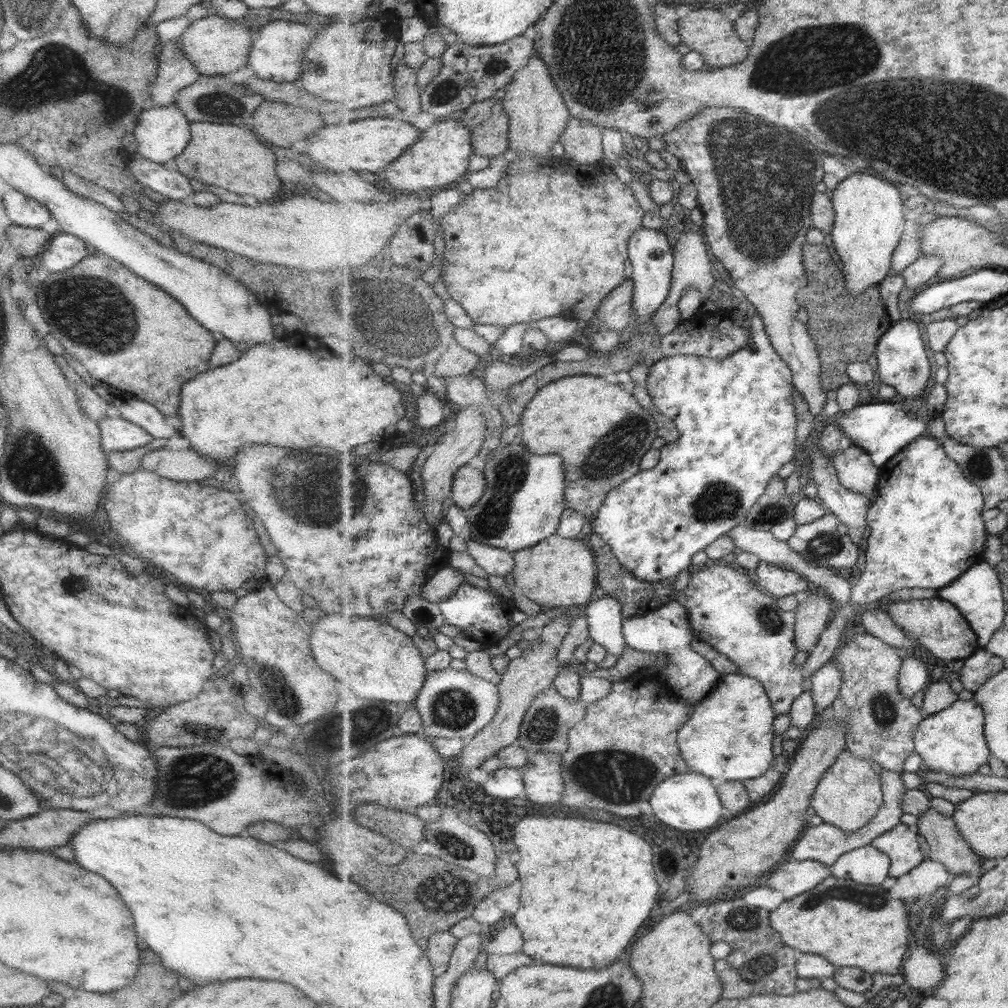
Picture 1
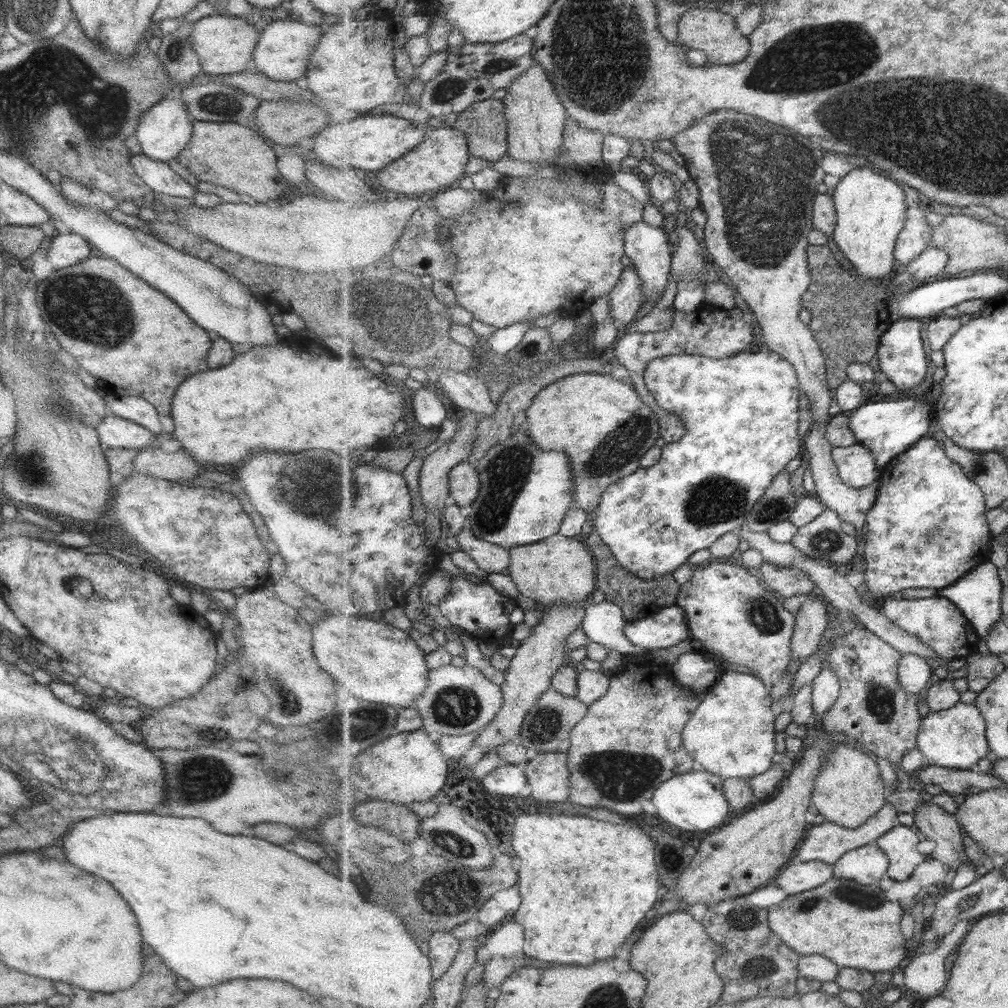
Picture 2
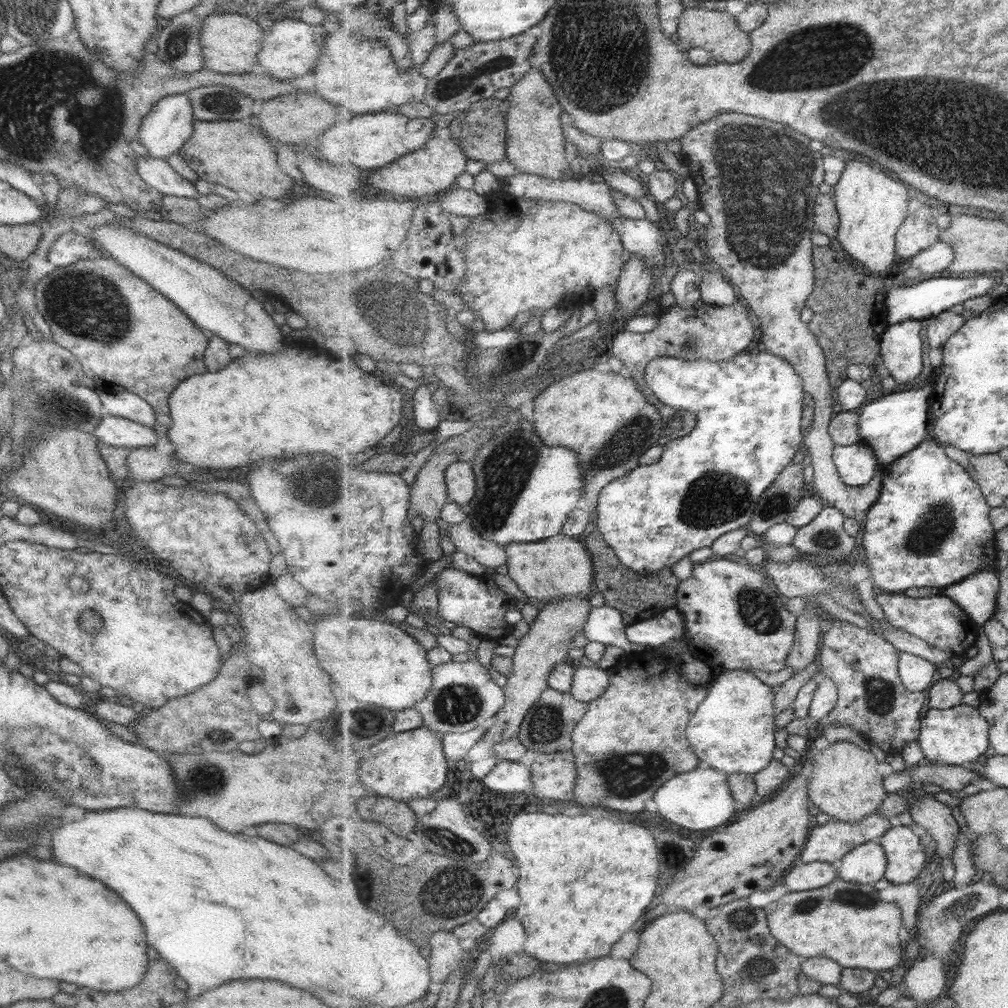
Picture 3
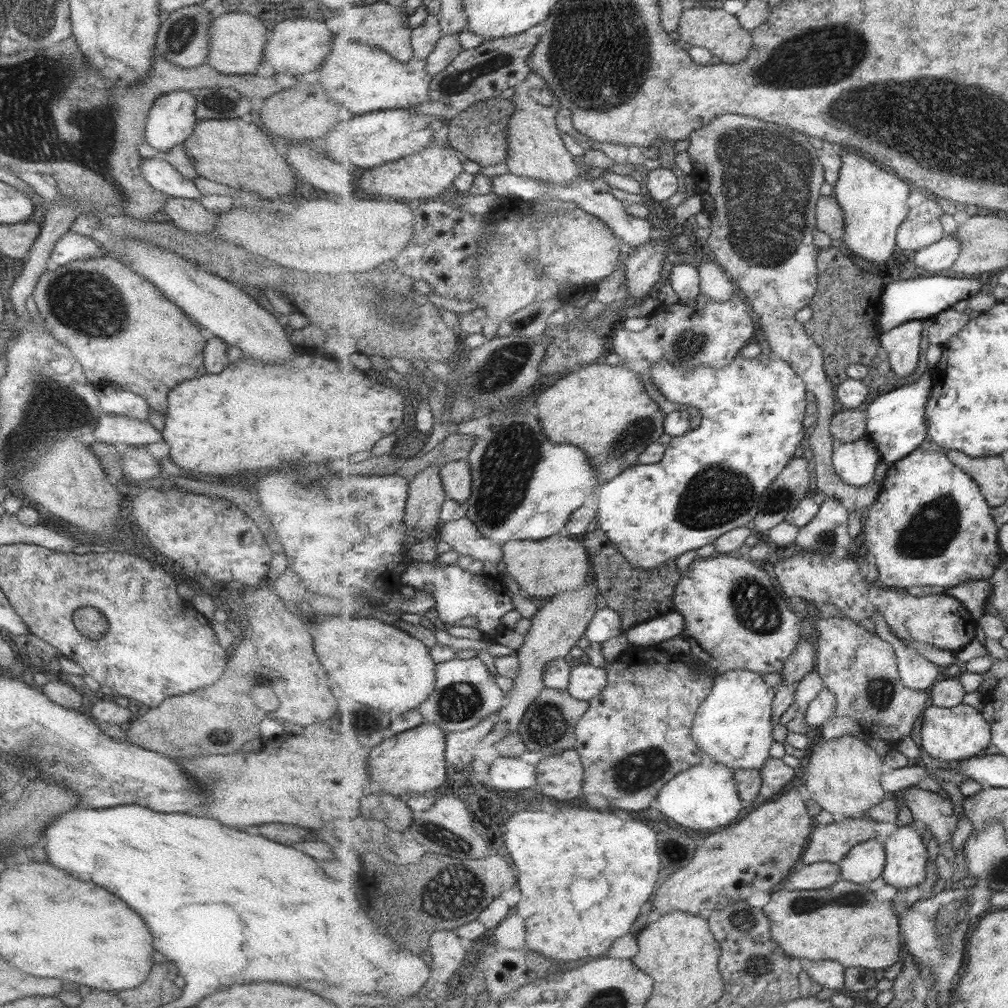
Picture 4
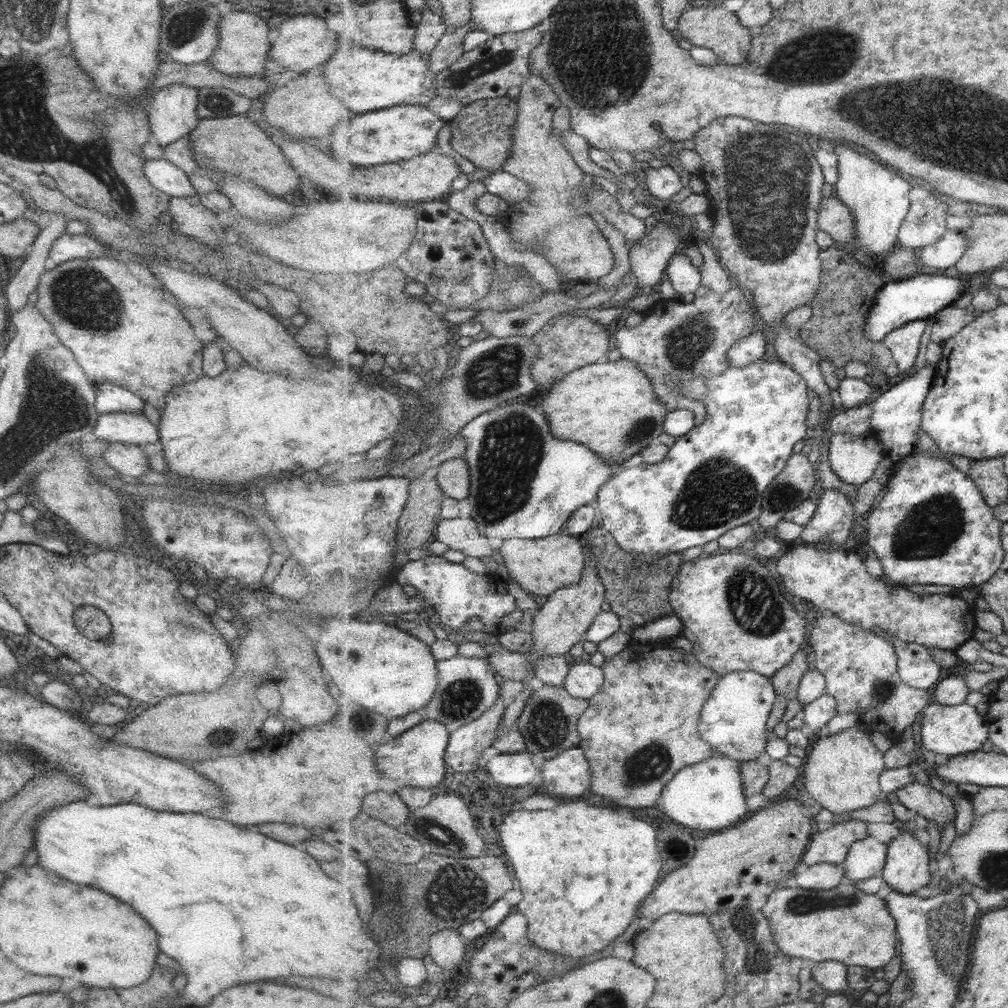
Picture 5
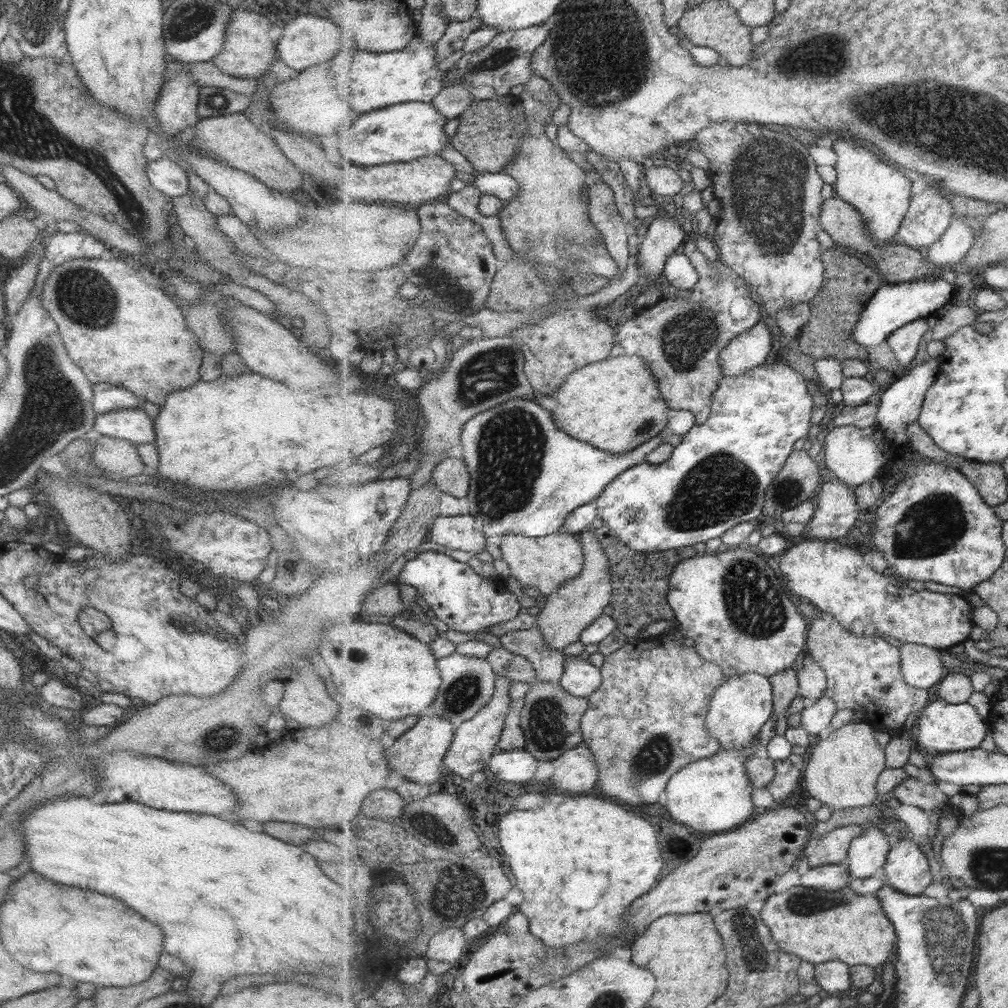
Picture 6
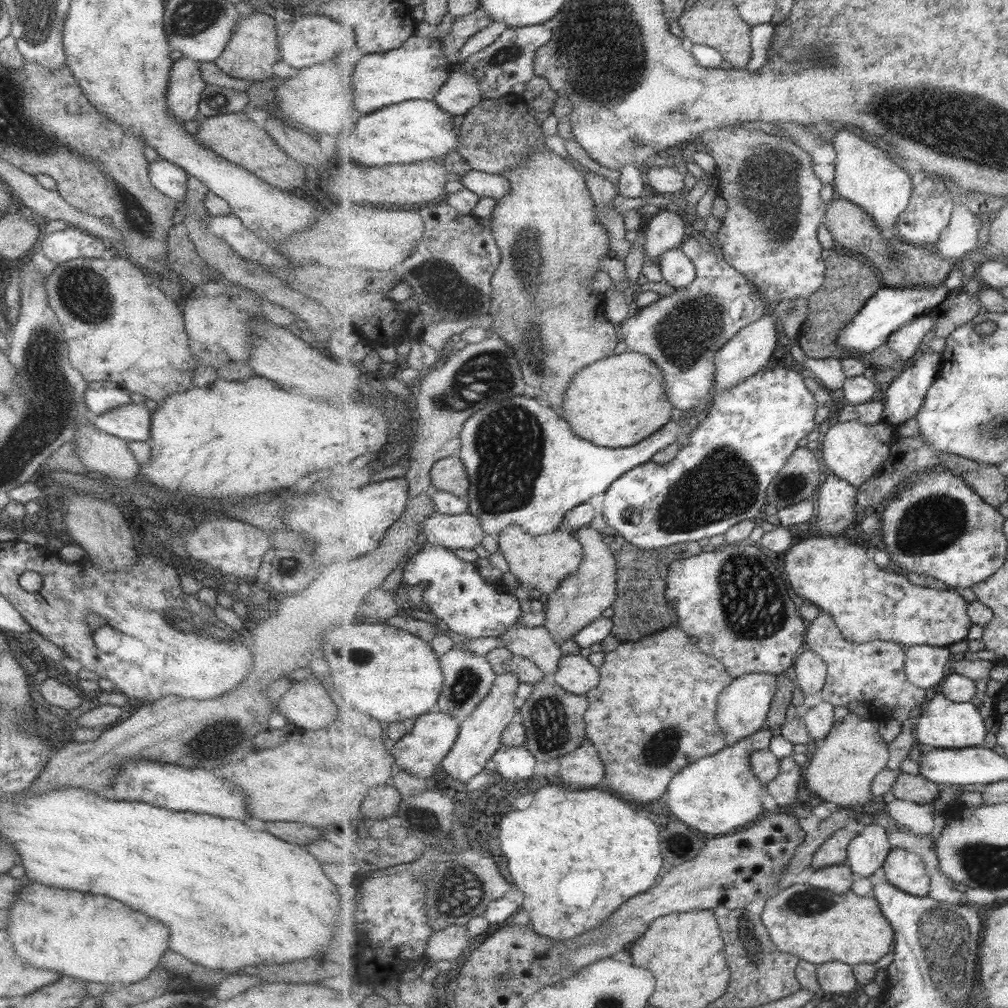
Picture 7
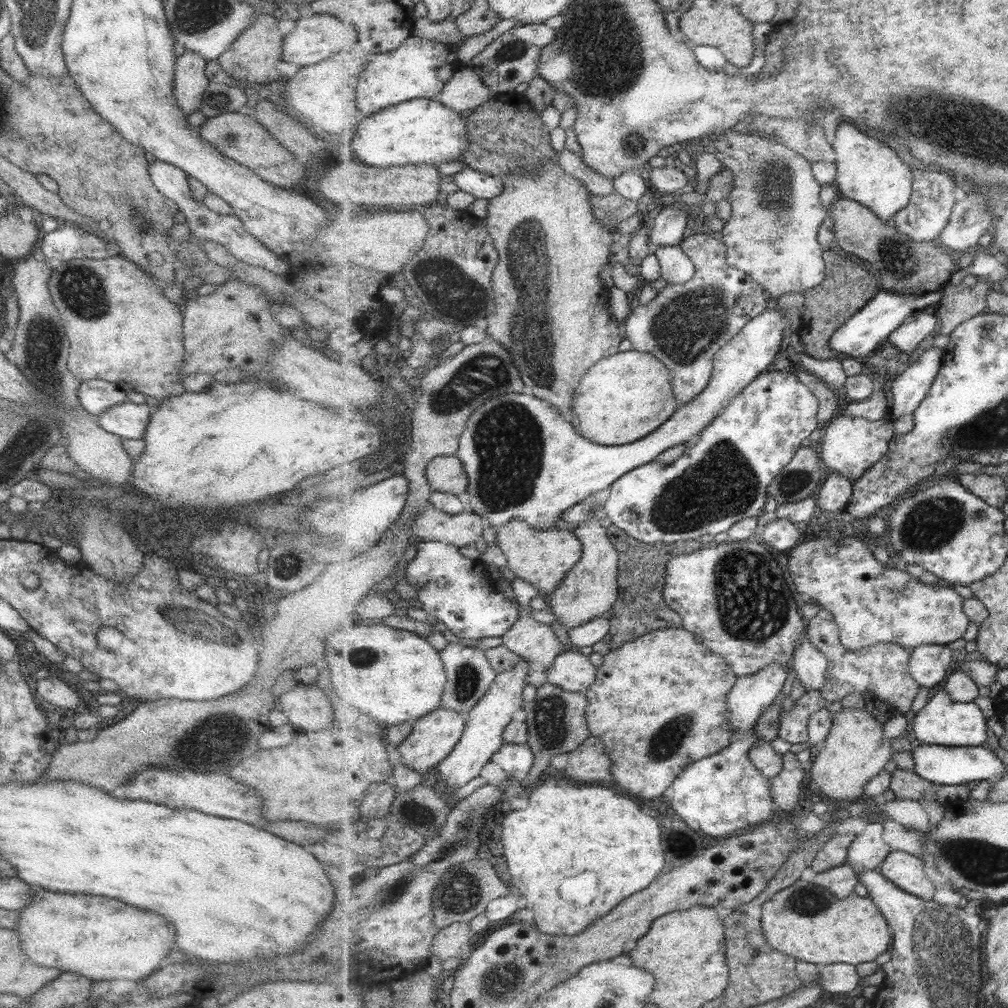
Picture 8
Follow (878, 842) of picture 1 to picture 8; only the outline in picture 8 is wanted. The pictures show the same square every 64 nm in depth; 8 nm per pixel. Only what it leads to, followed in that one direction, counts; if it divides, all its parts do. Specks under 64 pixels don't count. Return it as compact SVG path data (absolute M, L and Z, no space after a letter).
M891 851L879 870L899 888L909 891L918 898L931 900L935 894L933 881L925 874L923 860L905 851Z

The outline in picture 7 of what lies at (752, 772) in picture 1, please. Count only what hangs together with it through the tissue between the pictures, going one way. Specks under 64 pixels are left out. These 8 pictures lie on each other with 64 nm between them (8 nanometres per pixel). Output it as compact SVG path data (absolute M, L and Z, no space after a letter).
M767 672L745 674L735 678L733 683L719 697L717 705L717 726L727 736L728 746L735 746L737 742L758 733L765 725L767 714L772 709L775 692L778 692L777 676L779 674L767 674Z

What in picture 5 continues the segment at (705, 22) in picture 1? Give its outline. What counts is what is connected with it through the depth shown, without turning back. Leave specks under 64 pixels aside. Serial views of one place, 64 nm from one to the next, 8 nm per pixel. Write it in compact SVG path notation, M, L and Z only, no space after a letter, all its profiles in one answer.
M703 4L689 8L680 18L678 28L681 40L687 46L701 46L715 51L720 61L728 64L746 62L753 50L753 34L749 27L743 26L735 12L725 10L723 5Z

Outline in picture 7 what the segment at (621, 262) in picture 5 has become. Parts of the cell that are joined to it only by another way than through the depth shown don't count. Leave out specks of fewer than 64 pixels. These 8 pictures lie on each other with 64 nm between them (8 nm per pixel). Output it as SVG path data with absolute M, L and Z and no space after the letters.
M581 170L580 172L586 176L586 183L595 204L594 212L597 219L609 230L612 256L625 262L629 252L631 252L632 244L625 240L627 238L625 220L619 218L615 208L613 208L613 198L617 196L618 189L615 189L615 186L603 176L597 176L591 171L590 174Z

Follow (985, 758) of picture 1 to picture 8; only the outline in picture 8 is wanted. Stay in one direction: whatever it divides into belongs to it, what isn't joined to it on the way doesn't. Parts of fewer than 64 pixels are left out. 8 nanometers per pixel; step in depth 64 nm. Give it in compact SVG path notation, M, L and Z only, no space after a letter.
M944 690L933 696L917 712L911 732L924 744L939 746L981 746L987 740L989 718L983 716L981 708L975 702L955 702Z

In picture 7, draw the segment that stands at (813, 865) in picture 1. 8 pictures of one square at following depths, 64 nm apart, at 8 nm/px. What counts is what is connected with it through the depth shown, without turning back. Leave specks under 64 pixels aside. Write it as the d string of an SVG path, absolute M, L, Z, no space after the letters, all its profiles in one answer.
M846 863L814 871L808 878L808 883L811 886L829 889L842 896L851 891L851 886L853 886L857 877L850 865Z

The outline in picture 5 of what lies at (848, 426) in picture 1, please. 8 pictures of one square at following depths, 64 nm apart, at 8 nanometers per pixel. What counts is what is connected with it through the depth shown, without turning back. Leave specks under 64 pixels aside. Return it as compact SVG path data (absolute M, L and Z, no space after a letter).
M937 363L927 364L917 370L915 374L905 378L886 392L881 394L872 404L872 423L871 429L875 430L877 438L881 440L889 460L894 465L899 464L911 454L915 454L917 442L919 442L919 432L921 432L921 422L925 400L933 388L937 376Z

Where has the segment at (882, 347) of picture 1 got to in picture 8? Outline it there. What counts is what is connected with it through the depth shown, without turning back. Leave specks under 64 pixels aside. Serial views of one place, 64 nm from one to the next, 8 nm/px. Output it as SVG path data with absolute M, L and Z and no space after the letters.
M929 306L903 322L898 330L891 333L888 342L903 350L905 354L913 354L927 336L936 334L939 325L937 306Z

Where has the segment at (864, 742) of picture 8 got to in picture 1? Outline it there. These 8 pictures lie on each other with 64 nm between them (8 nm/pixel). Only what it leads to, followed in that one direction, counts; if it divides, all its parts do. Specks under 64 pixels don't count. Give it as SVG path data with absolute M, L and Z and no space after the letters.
M845 750L823 774L820 784L812 799L812 808L825 823L833 824L846 832L857 831L867 826L884 805L884 787L879 773L873 770L873 764L853 757L849 750Z

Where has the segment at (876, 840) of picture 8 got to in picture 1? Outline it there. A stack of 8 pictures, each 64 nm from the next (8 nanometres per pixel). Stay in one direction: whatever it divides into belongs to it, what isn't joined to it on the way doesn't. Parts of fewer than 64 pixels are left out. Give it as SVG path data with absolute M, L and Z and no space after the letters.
M872 844L849 851L839 857L832 874L851 879L860 885L879 886L890 876L891 859Z

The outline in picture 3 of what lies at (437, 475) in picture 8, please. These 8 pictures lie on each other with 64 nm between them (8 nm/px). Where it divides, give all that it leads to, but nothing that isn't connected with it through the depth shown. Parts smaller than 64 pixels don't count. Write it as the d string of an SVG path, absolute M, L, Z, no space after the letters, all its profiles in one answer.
M473 460L453 462L445 470L449 497L460 505L467 505L475 498L477 477L473 469Z

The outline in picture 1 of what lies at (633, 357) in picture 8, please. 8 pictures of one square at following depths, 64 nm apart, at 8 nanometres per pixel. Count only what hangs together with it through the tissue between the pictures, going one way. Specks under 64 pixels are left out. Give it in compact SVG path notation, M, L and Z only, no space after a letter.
M602 374L598 376L570 376L561 378L561 380L557 380L557 382L552 382L544 386L526 405L524 410L525 414L523 414L521 422L519 422L519 424L521 424L518 435L520 440L523 440L523 444L525 444L525 446L529 448L529 452L533 452L533 454L557 454L557 456L561 456L561 458L565 460L565 484L567 484L565 494L567 494L567 506L569 506L569 509L583 512L583 514L591 520L597 516L600 508L604 505L607 494L609 494L613 488L617 488L617 486L623 484L623 482L629 480L629 478L633 478L635 474L640 472L640 466L644 456L653 449L655 438L659 437L655 418L653 418L649 410L641 406L637 398L635 398L635 394L631 394L631 386L617 384L612 377Z

